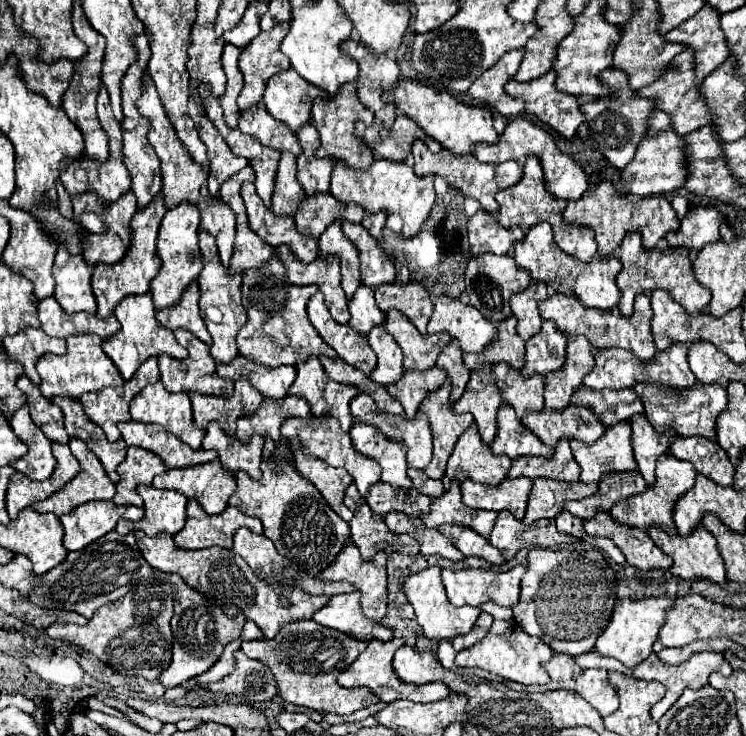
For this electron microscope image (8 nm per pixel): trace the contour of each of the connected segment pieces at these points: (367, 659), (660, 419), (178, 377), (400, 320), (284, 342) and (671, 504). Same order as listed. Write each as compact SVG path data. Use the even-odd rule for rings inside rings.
M377 639L369 641L367 649L337 677L337 683L343 685L343 687L369 687L385 703L391 703L391 701L397 701L397 699L409 699L409 701L415 701L415 703L431 703L431 701L445 699L451 691L449 691L449 687L443 687L443 683L407 685L407 683L397 679L397 675L395 675L395 671L391 667L391 661L393 661L395 651L401 645L403 645L403 639L391 639L387 643L377 641Z
M635 383L635 393L645 405L645 417L649 423L655 427L655 431L669 431L673 429L681 437L691 437L699 435L705 439L715 441L715 429L717 429L717 417L725 411L727 407L727 391L723 385L711 385L711 387L701 387L701 383L695 383L691 391L683 391L683 395L675 395L675 391L663 391L663 387L647 387L647 385L637 385Z
M177 331L175 333L179 345L183 345L189 351L189 357L183 361L171 359L169 355L159 357L159 371L161 371L161 383L167 391L185 391L185 393L203 393L203 395L215 395L215 397L231 397L233 395L233 383L227 383L227 379L221 379L215 369L215 361L211 359L209 347L195 339L189 331Z
M399 311L387 313L385 329L403 351L403 371L427 371L435 367L439 353L449 343L447 335L421 335Z
M273 257L271 263L267 263L267 267L251 271L251 275L243 275L241 291L243 307L249 315L249 321L241 327L237 335L237 347L243 357L265 367L297 365L299 361L307 361L311 355L327 355L331 359L337 359L335 351L331 351L331 347L323 343L323 339L307 319L307 301L311 295L317 293L317 287L291 285L285 277L285 267L277 257Z
M665 455L663 459L659 459L659 467L657 467L657 483L655 487L649 487L643 495L635 495L631 499L619 501L613 509L611 509L611 517L627 527L639 527L639 529L647 529L647 527L659 527L663 529L667 535L675 537L677 527L673 523L673 511L675 511L675 503L679 501L679 497L683 497L687 491L691 491L691 487L695 485L695 477L697 471L691 469L689 463L679 463L679 459L675 459L673 455Z

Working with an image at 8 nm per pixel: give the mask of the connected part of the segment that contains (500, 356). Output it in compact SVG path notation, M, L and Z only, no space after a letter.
M507 317L499 329L497 329L497 341L483 351L481 355L463 355L463 363L469 371L477 371L485 365L495 365L495 363L507 363L515 371L521 371L525 365L525 343L519 339L517 331L517 319Z

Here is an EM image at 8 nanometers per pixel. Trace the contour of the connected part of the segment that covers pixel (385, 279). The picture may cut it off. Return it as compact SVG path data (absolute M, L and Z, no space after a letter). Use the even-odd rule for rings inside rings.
M343 223L343 233L359 251L361 283L365 287L377 289L379 285L395 281L397 271L391 257L379 247L375 239L371 239L371 235L367 233L367 229L363 229L363 225Z

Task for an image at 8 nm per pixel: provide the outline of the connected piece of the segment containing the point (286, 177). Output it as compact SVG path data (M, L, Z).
M281 153L277 181L275 181L275 195L273 195L275 215L295 215L299 203L305 199L305 191L299 187L295 175L297 175L295 157Z

